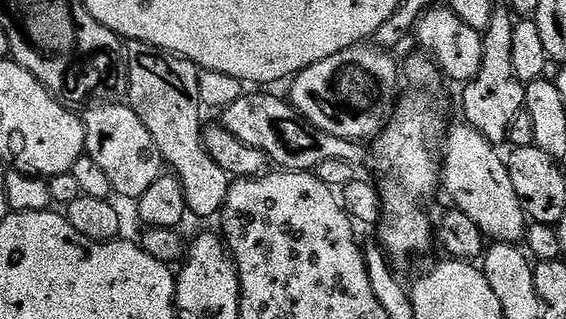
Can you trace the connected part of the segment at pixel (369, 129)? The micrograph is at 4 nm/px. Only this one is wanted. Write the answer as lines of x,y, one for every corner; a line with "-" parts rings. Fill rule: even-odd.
375,44
335,52
335,56
311,64
292,79
288,101
308,125
331,132
331,136
343,136
359,143
372,140
385,129
395,109
399,62
393,57
390,51
381,50

